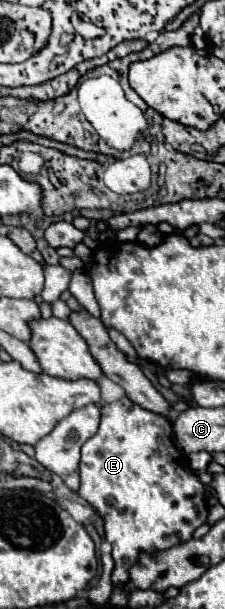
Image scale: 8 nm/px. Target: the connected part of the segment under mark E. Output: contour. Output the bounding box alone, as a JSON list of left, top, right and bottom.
[79,398,209,586]

